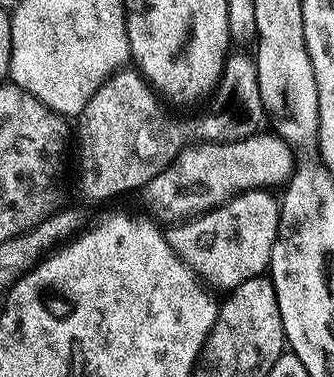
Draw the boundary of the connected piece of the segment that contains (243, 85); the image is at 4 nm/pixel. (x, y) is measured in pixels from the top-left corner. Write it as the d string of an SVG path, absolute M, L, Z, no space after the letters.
M230 54L221 70L221 79L211 92L208 100L209 108L198 119L184 123L181 119L173 119L169 111L161 104L162 96L151 86L148 79L136 69L120 69L113 72L109 79L95 89L91 101L83 109L81 115L76 116L77 123L77 187L85 199L94 199L101 203L104 199L113 199L116 195L125 195L128 191L148 188L152 181L186 146L187 141L194 135L197 141L228 141L231 139L245 139L248 135L258 134L260 123L265 119L263 101L259 97L259 77L257 65L252 54Z

